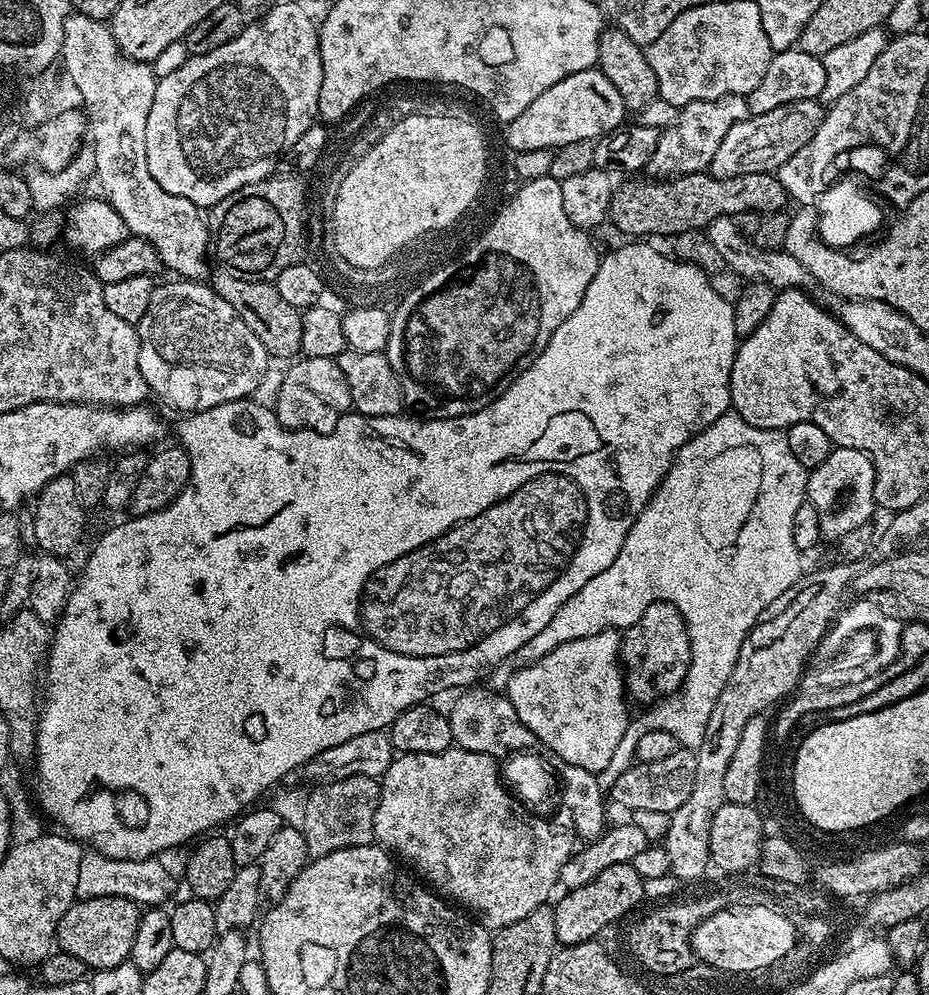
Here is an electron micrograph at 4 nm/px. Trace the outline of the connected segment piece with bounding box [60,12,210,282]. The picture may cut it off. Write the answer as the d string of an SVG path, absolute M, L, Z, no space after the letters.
M73 12L69 13L66 22L63 23L60 62L65 77L81 95L86 128L90 133L97 162L94 176L96 180L100 179L100 188L104 191L101 192L103 199L107 200L110 206L114 206L114 210L118 210L118 218L122 218L131 235L150 242L150 246L158 250L161 265L165 269L169 268L170 271L176 272L172 274L186 280L203 281L210 272L210 233L205 217L194 202L162 190L162 186L154 182L146 166L146 118L150 118L150 106L154 106L157 82L151 65L147 61L136 61L121 56L109 25Z

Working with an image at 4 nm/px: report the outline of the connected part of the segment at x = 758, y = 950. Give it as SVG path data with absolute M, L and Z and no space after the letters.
M767 903L735 904L707 916L692 931L692 950L697 961L714 966L717 973L747 974L788 955L797 940L796 925Z

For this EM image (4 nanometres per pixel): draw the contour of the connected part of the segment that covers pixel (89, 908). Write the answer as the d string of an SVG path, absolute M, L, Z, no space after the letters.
M121 896L77 899L58 922L55 943L59 951L74 954L74 958L88 965L89 969L113 968L125 963L132 955L141 911L141 905Z

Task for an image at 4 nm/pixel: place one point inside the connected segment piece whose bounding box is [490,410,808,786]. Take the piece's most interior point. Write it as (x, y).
(716, 540)

